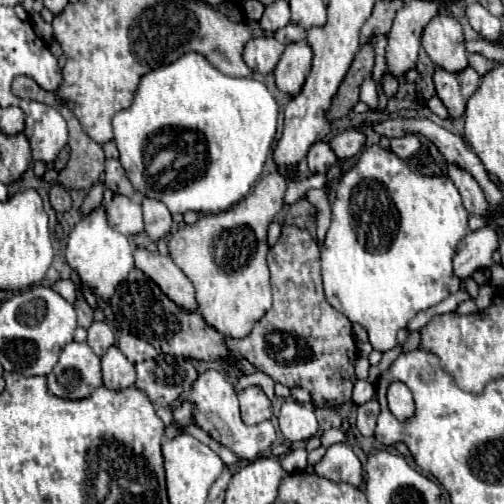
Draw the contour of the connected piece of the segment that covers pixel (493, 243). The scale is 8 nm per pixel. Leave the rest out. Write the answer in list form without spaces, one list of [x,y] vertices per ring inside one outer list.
[[[486,224],[480,230],[470,232],[458,244],[458,252],[454,256],[454,274],[458,278],[468,278],[474,270],[492,268],[492,254],[498,250],[500,240],[502,232],[492,224]]]

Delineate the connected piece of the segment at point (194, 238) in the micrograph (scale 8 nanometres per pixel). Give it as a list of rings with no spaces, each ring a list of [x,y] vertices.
[[[272,172],[230,210],[206,214],[198,218],[196,224],[178,228],[170,238],[170,256],[196,288],[198,312],[224,336],[244,338],[272,308],[270,274],[266,266],[266,230],[284,206],[286,184],[280,172]]]

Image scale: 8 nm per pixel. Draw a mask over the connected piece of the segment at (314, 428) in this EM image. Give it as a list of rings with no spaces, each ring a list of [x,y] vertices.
[[[294,400],[284,402],[278,422],[280,422],[280,430],[282,430],[284,438],[288,438],[290,442],[308,440],[318,432],[318,422],[316,422],[314,410],[310,406],[298,404]]]

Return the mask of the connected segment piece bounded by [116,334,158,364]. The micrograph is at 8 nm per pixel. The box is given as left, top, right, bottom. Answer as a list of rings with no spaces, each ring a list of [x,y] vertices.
[[[122,334],[120,338],[118,338],[118,344],[116,344],[124,354],[126,354],[126,358],[130,360],[130,362],[142,362],[142,360],[146,360],[146,358],[154,358],[158,352],[154,350],[154,346],[150,346],[146,340],[142,340],[142,338],[136,338],[136,336],[132,336],[132,334]]]

